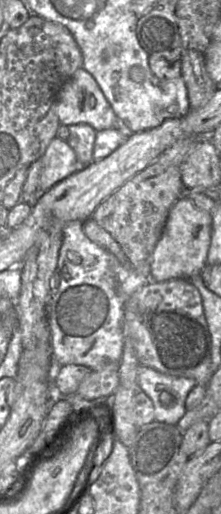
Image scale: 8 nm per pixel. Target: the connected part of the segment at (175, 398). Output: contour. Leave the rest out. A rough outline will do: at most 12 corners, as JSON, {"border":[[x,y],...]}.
{"border":[[139,365],[138,389],[155,420],[177,425],[194,379]]}

